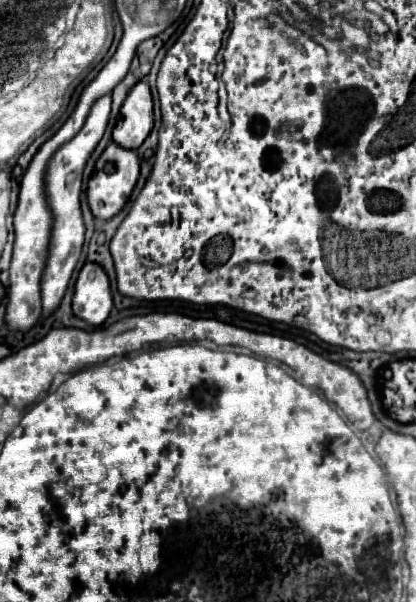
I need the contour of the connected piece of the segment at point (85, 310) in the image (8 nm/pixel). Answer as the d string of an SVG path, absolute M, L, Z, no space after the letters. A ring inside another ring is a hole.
M88 261L82 267L76 281L72 311L76 317L98 327L106 321L110 309L112 309L112 291L108 275L100 265Z

